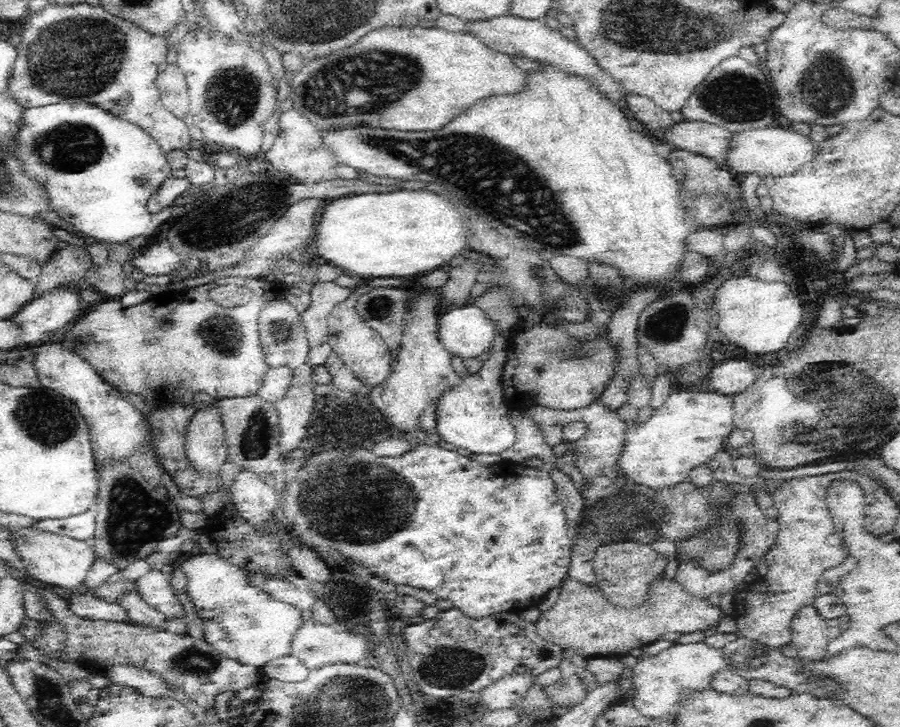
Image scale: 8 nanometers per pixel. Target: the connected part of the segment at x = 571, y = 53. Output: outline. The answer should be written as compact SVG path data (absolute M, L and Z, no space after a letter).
M512 15L497 16L488 20L467 21L465 32L474 38L481 40L496 52L501 52L512 57L522 57L539 61L542 64L554 64L565 66L569 73L594 80L603 92L608 94L613 102L616 102L628 114L628 107L624 98L624 90L621 85L614 83L612 77L606 75L595 59L581 47L578 42L561 35L557 30L551 29L542 19L525 19Z

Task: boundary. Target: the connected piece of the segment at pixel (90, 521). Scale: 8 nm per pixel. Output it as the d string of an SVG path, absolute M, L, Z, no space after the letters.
M94 512L70 516L66 520L44 520L44 522L36 522L32 527L38 527L57 535L69 536L75 540L86 540L90 536L95 536Z

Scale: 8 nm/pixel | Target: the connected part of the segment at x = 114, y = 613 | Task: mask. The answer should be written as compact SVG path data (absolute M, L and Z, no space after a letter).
M72 594L68 598L68 611L78 619L107 622L127 622L124 609L117 602L98 600L88 594Z

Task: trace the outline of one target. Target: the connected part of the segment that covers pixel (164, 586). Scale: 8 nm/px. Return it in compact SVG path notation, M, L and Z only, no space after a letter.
M152 569L136 582L140 598L154 611L170 619L184 619L183 605L173 592L168 576L160 570Z

